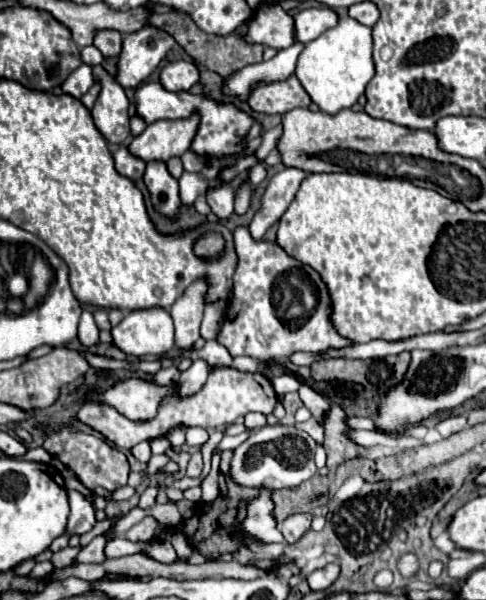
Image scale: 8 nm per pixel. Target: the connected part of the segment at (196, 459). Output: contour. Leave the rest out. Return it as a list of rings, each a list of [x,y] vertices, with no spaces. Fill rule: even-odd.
[[[193,452],[191,460],[189,460],[189,466],[187,466],[187,476],[189,478],[199,478],[201,476],[201,470],[203,470],[203,456],[201,452]]]

